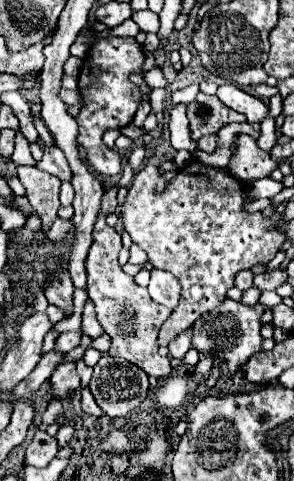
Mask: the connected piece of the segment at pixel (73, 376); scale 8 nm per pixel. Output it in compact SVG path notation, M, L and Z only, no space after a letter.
M65 360L61 362L61 366L55 368L53 376L49 378L51 382L51 396L57 398L57 400L65 400L65 398L71 398L73 392L79 388L79 376L77 376L77 360Z

